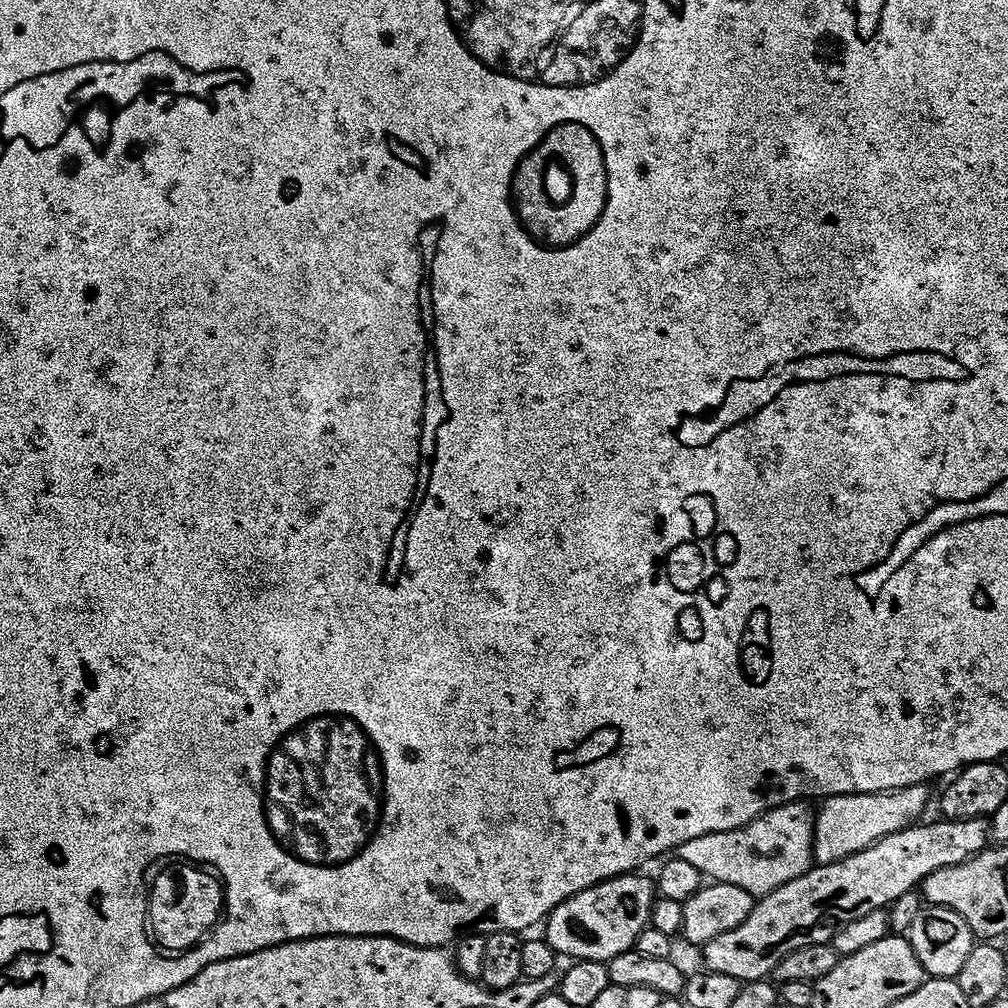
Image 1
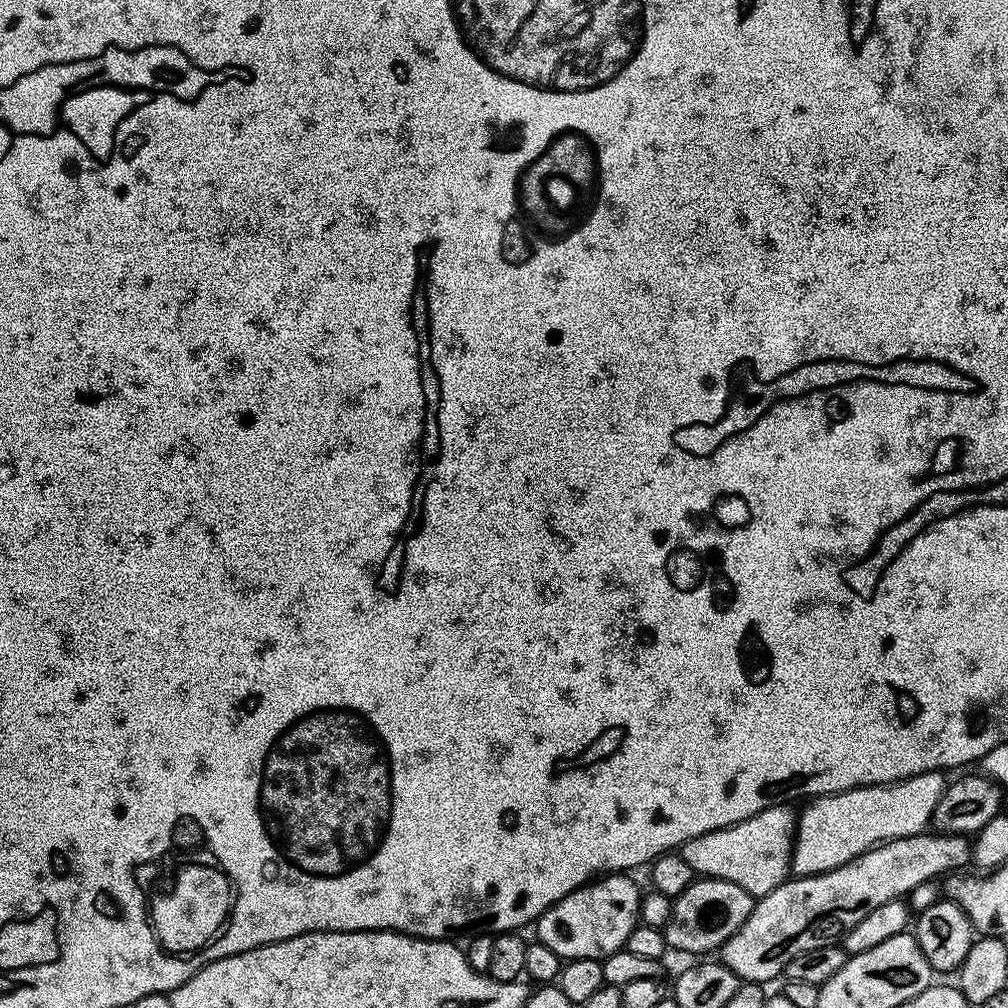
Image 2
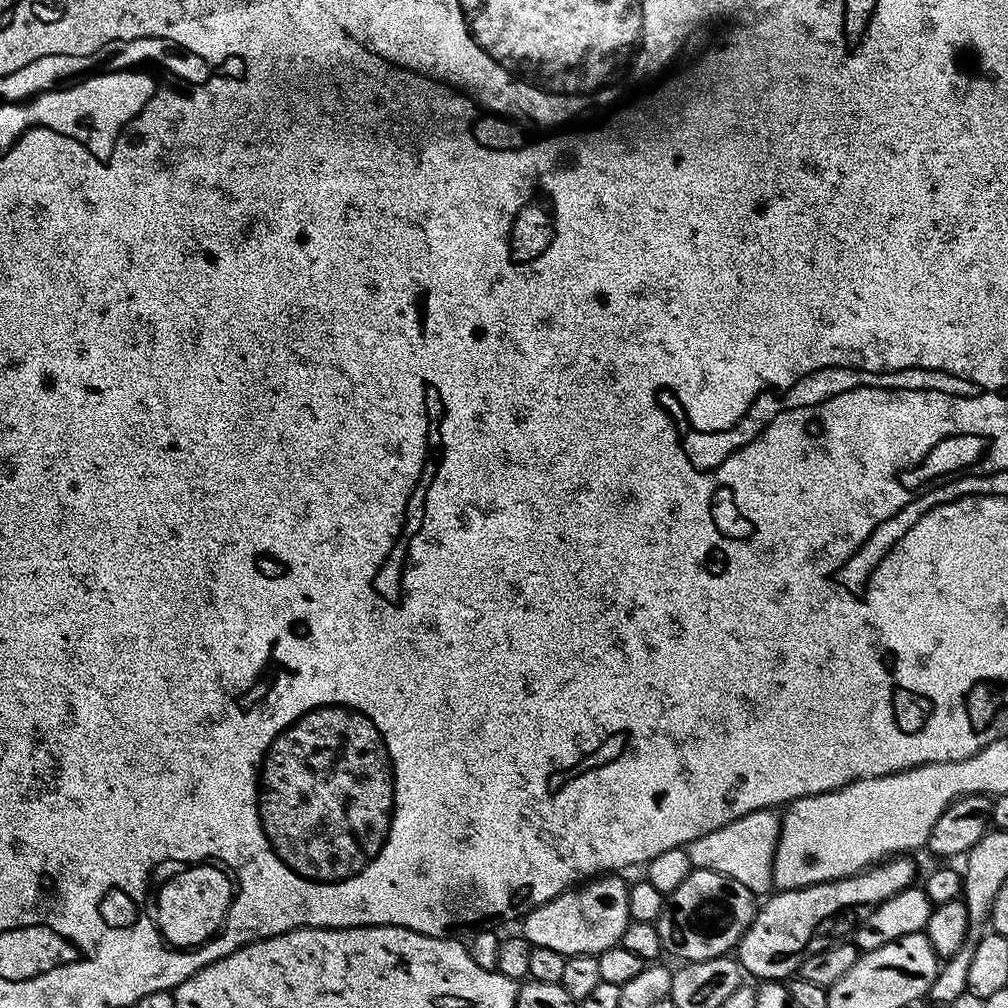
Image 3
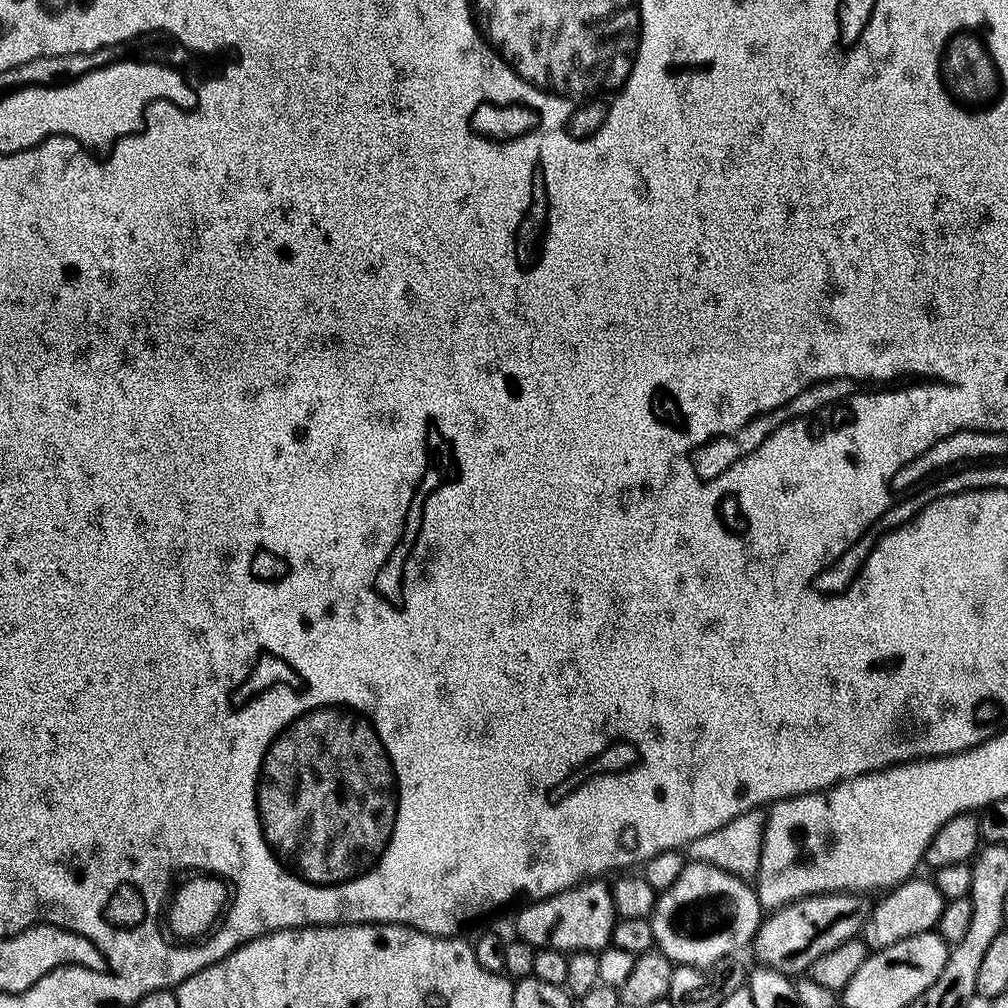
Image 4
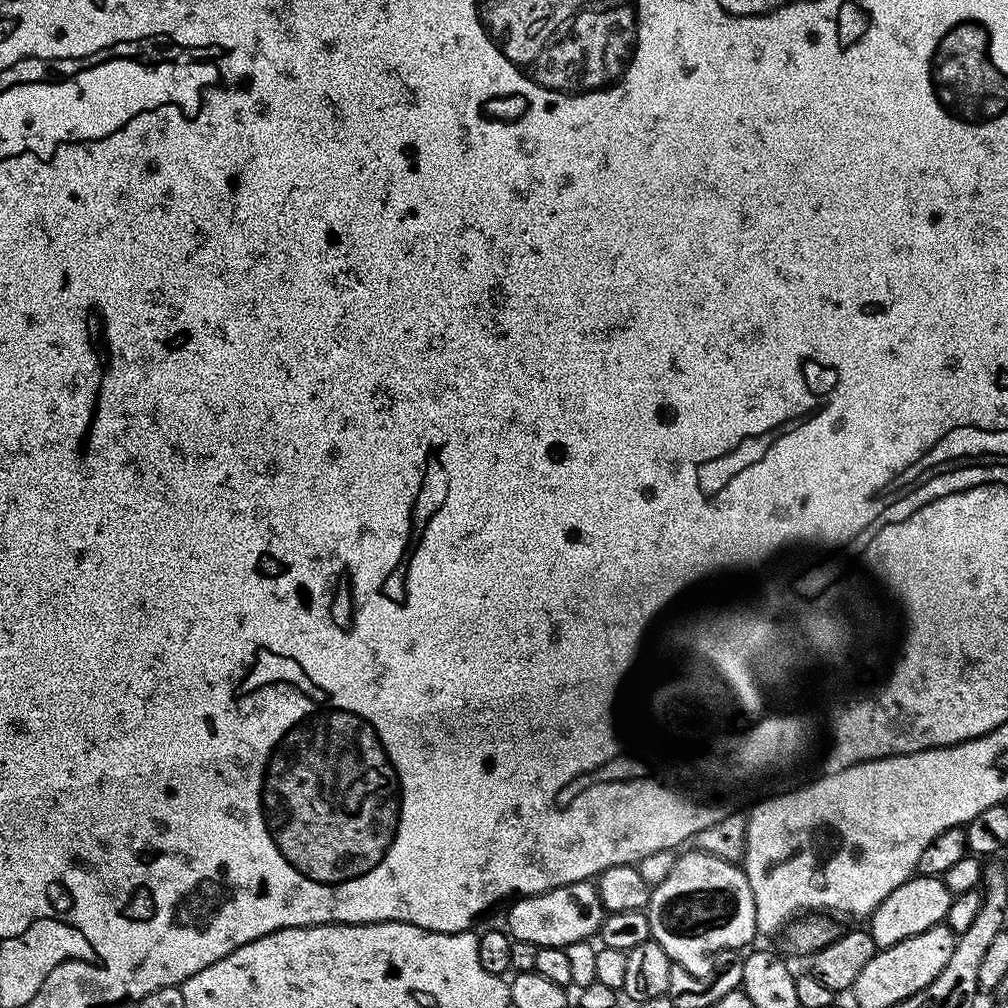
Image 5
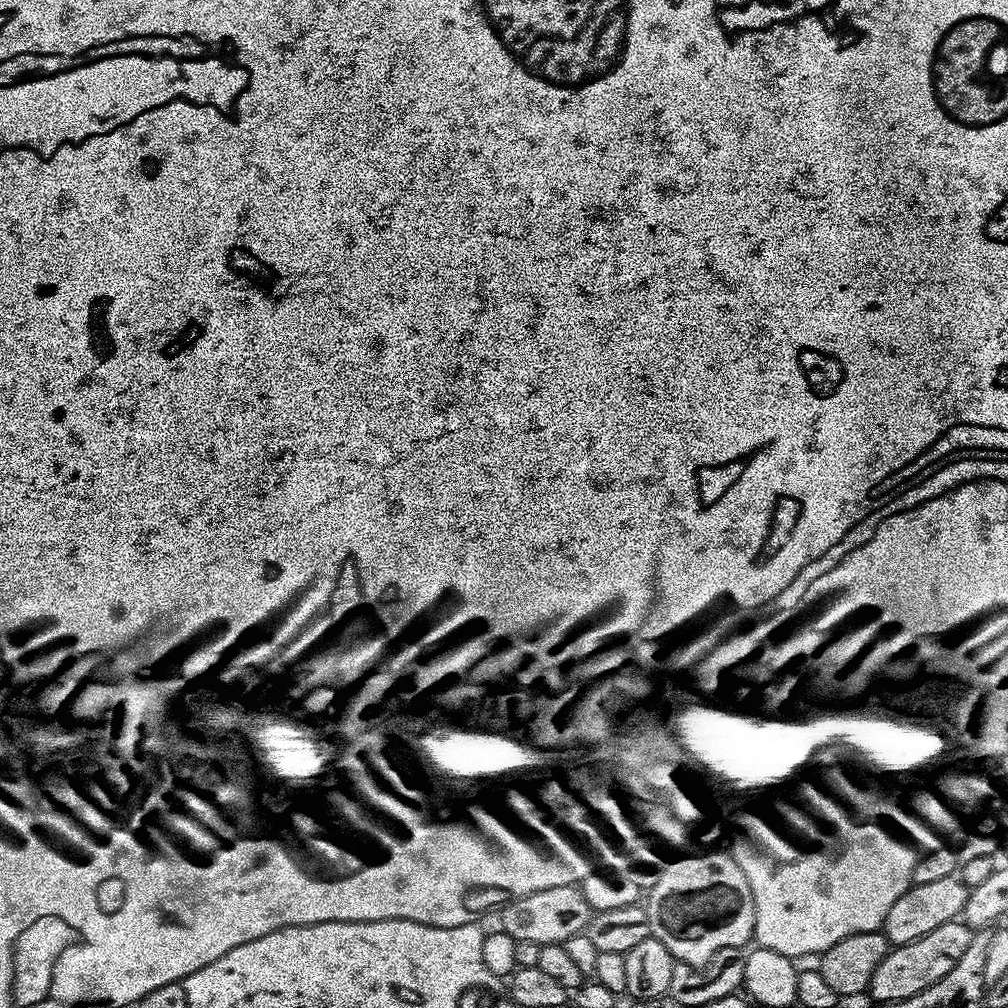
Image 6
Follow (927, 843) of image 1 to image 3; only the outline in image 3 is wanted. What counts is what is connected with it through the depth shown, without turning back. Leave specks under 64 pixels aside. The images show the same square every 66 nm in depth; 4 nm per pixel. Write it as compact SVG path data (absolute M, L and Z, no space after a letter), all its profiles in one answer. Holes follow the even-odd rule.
M897 854L841 880L811 884L805 888L785 888L777 891L777 896L769 895L757 907L756 914L738 945L738 959L745 973L749 977L757 976L757 981L760 982L784 982L793 974L799 973L800 964L806 962L810 954L818 954L818 950L826 950L833 944L839 944L845 938L851 937L856 927L866 918L870 918L872 909L894 898L894 894L898 894L915 881L912 879L916 876L916 864L912 859L911 855Z

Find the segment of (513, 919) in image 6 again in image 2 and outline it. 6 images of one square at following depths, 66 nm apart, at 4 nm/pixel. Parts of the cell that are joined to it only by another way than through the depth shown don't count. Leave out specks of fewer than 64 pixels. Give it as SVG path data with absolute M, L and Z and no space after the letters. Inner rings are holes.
M608 874L603 878L593 879L582 888L575 888L566 898L547 908L535 921L535 939L541 944L550 946L554 954L558 954L565 961L577 960L578 958L590 958L591 960L603 961L605 956L621 951L627 945L632 931L640 919L640 901L642 888L639 888L628 874Z

